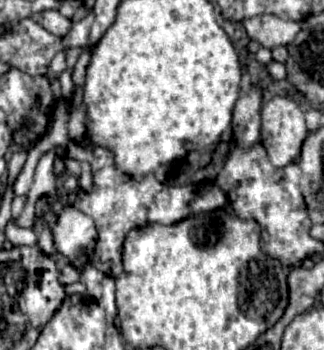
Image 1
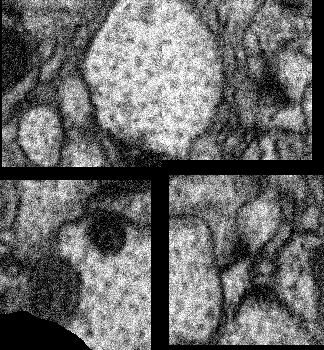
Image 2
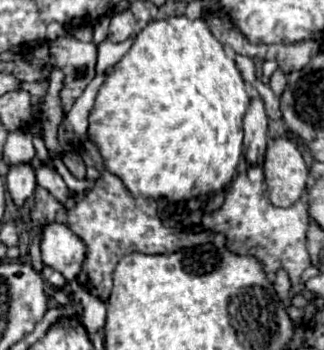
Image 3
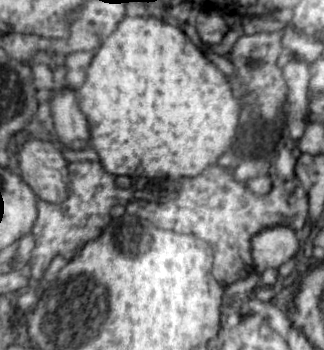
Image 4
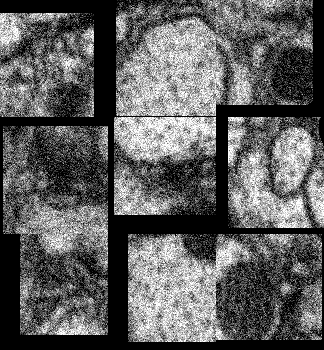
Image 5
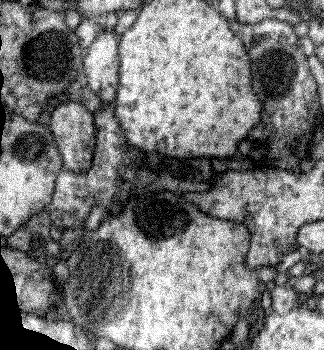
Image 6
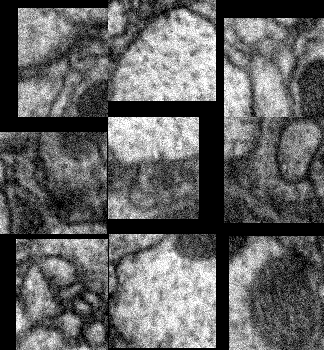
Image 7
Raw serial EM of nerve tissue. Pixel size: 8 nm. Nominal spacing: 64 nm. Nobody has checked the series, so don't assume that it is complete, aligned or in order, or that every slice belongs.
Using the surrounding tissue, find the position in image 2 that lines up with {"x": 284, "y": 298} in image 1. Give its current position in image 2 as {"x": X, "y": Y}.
{"x": 31, "y": 305}

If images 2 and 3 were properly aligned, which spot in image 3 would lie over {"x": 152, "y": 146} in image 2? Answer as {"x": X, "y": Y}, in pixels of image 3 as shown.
{"x": 178, "y": 193}

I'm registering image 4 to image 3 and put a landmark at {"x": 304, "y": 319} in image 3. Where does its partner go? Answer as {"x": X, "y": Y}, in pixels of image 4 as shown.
{"x": 18, "y": 316}

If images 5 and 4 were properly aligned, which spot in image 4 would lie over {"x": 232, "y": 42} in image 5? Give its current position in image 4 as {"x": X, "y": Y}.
{"x": 73, "y": 56}

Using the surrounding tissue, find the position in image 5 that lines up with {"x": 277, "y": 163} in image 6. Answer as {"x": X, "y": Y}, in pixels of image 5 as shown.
{"x": 78, "y": 195}

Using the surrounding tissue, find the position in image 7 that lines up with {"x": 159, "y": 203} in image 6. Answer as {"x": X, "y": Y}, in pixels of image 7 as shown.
{"x": 191, "y": 211}

